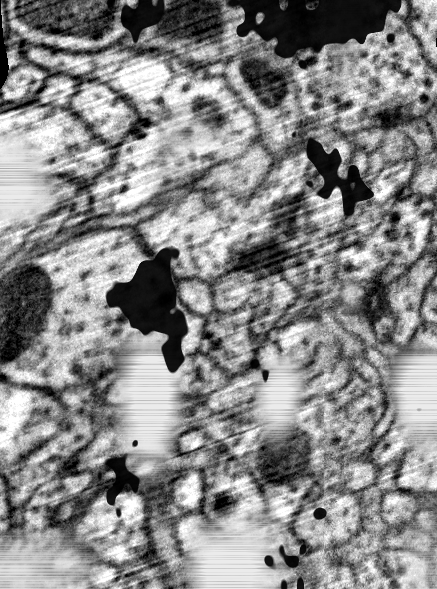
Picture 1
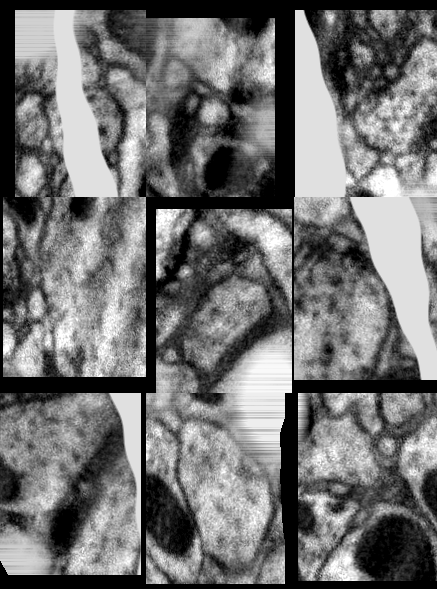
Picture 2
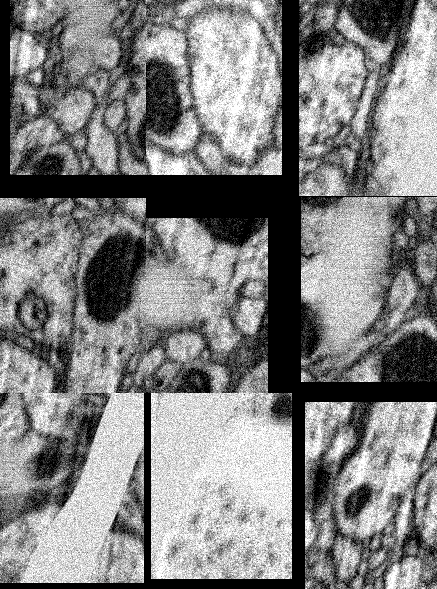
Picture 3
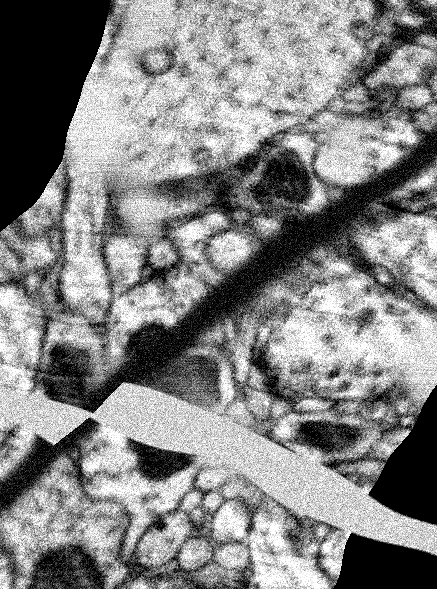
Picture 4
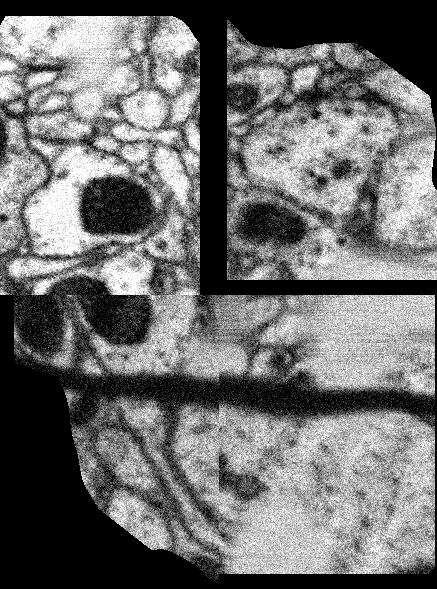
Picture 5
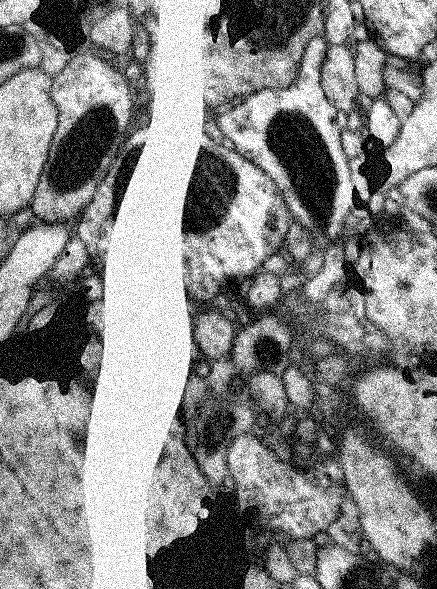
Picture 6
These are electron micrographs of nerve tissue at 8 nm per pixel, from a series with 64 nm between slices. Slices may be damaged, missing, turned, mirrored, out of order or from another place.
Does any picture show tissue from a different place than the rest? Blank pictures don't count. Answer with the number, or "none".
1

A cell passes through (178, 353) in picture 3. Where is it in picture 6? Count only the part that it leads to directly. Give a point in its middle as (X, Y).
(215, 333)

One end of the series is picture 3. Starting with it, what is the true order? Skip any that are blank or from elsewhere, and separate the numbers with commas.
3, 5, 4, 6, 2

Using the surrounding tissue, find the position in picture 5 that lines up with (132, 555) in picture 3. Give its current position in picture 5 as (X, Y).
(178, 449)

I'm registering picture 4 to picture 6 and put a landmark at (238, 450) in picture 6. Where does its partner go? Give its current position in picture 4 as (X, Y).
(318, 165)

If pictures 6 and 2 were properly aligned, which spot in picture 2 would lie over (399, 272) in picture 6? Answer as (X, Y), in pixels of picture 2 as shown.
(342, 299)

